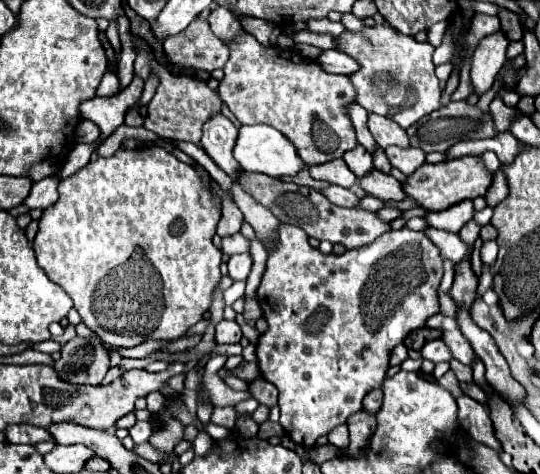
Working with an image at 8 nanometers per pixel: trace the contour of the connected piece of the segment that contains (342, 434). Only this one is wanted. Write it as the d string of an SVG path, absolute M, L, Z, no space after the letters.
M339 425L335 427L335 431L331 431L327 435L328 442L335 445L337 449L345 449L349 445L349 431L347 425Z

